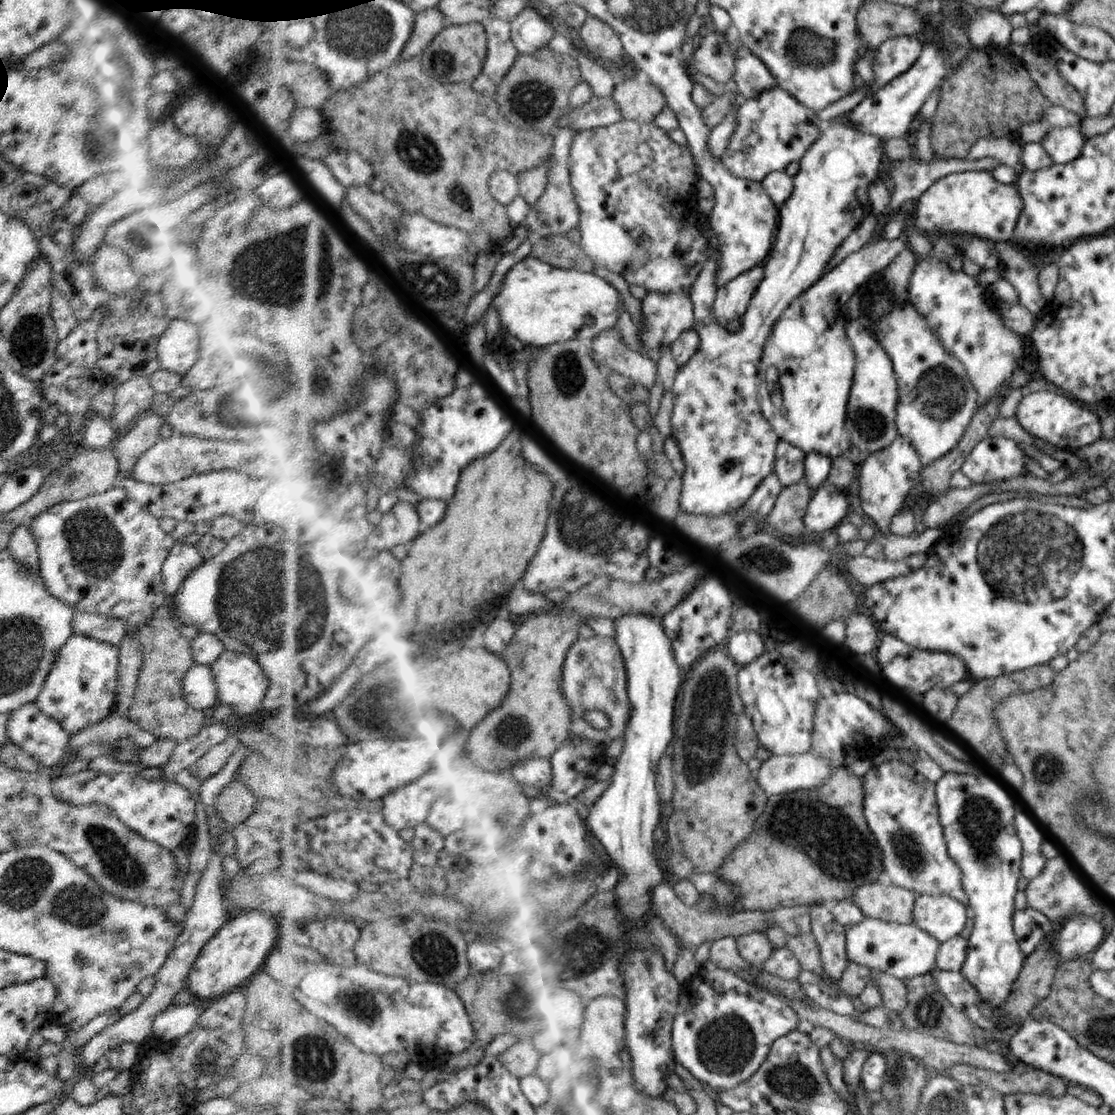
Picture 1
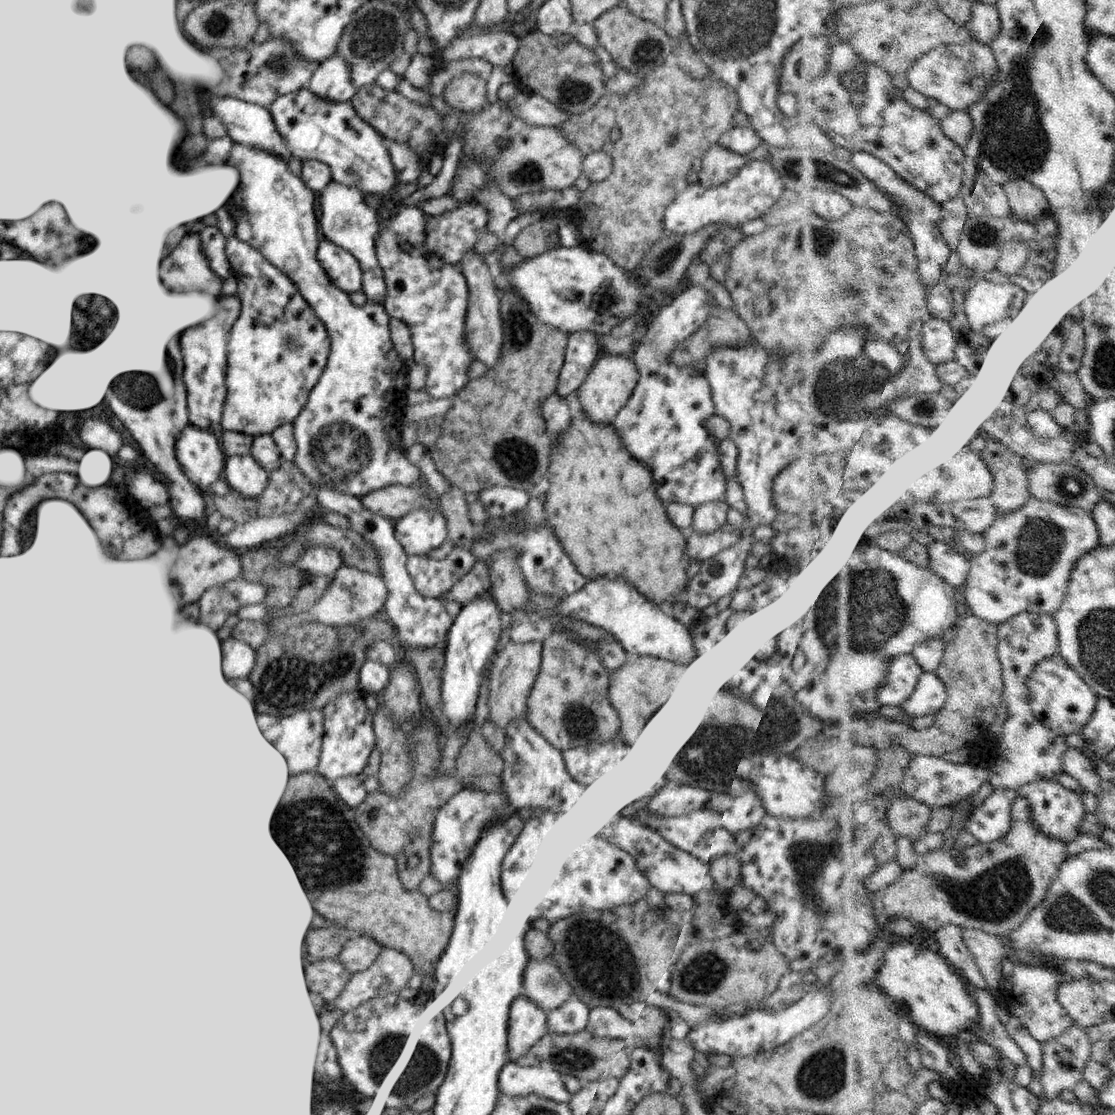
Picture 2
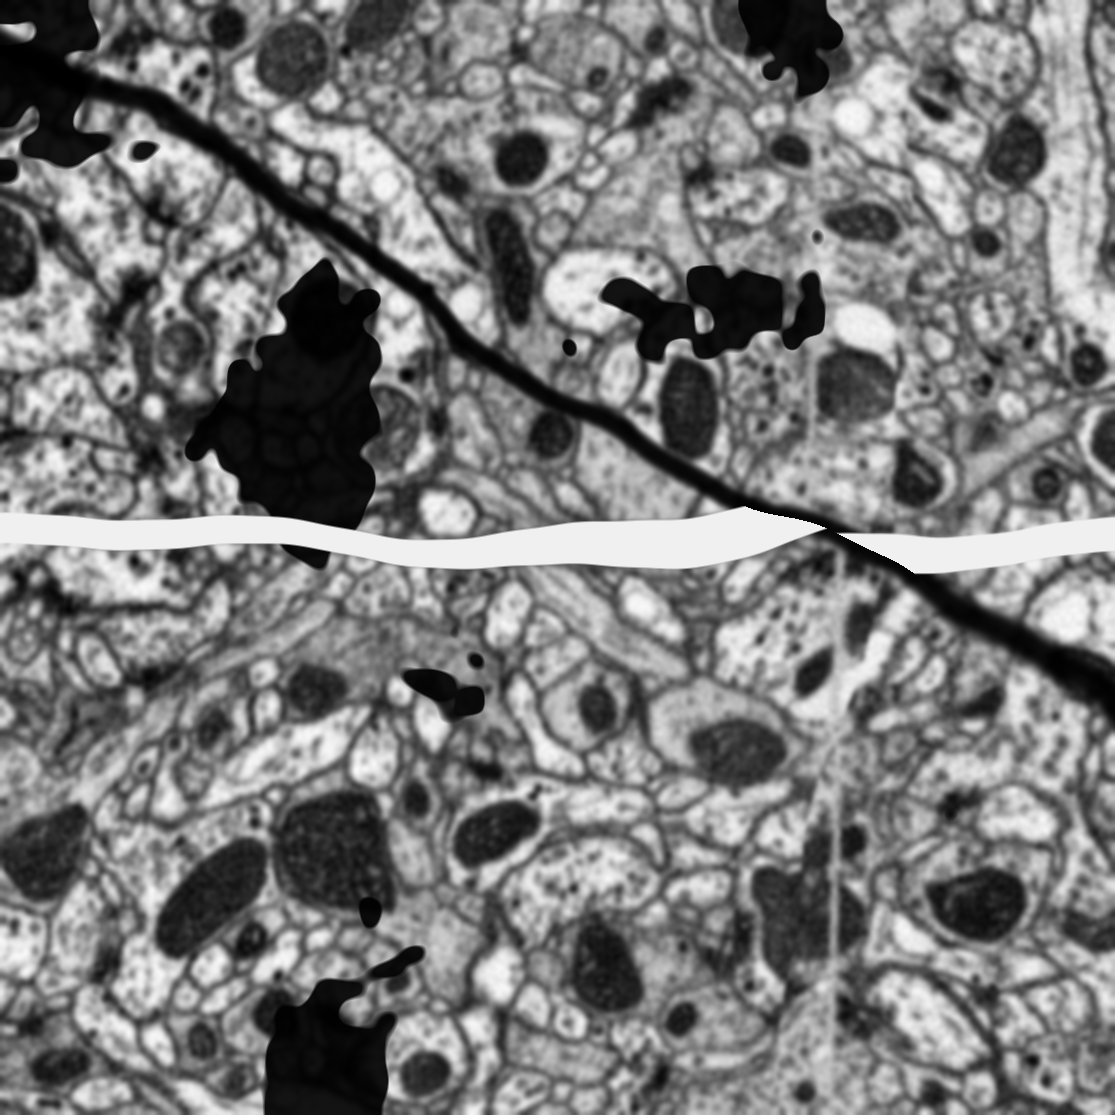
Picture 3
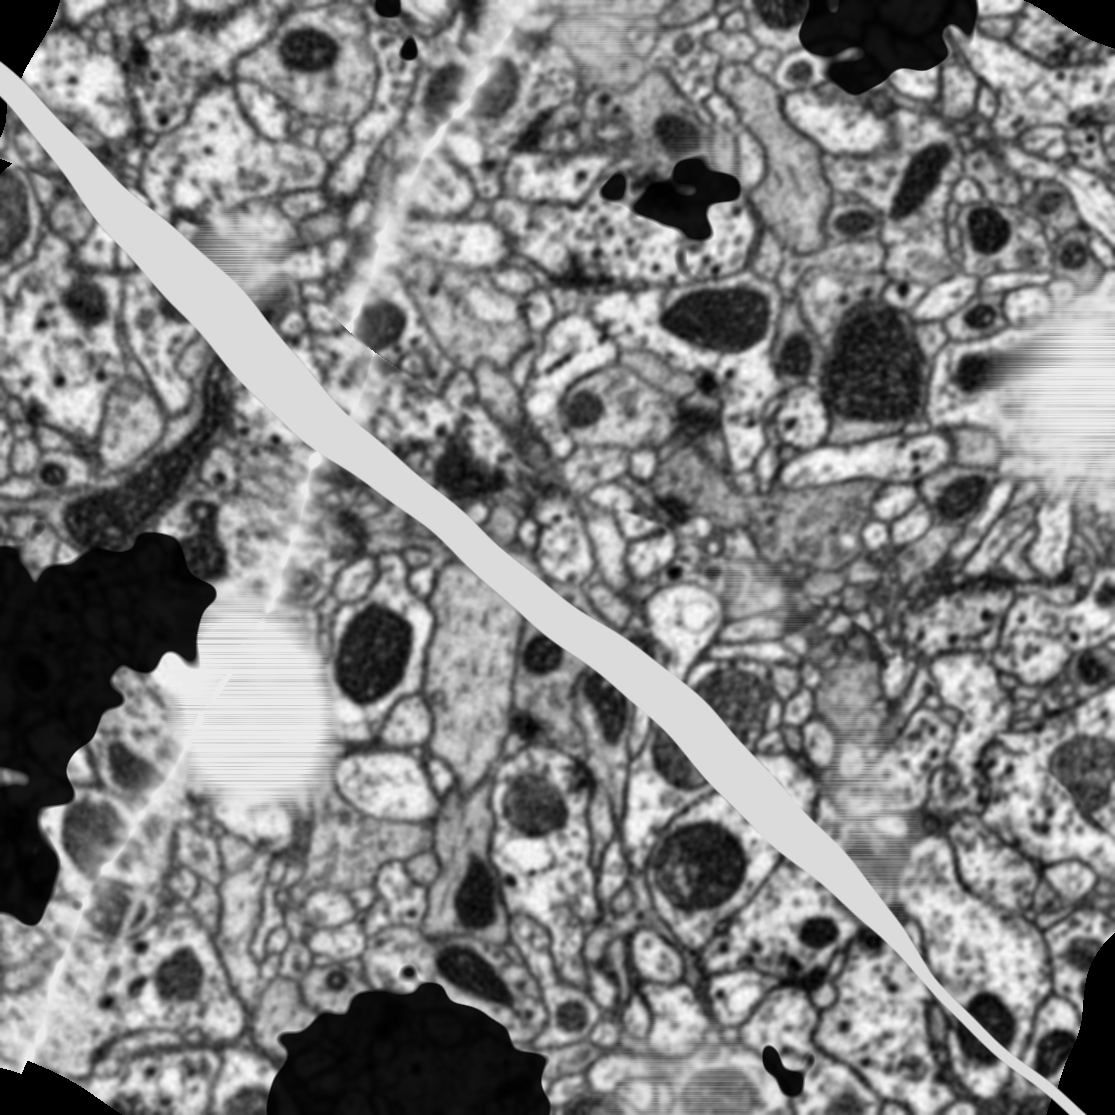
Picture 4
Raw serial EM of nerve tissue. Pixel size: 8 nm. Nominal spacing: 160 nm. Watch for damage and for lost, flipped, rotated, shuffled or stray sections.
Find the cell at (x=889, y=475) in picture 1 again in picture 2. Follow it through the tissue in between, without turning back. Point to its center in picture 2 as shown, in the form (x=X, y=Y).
(x=198, y=451)

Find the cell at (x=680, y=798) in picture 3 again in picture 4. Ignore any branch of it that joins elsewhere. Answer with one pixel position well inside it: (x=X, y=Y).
(x=518, y=282)

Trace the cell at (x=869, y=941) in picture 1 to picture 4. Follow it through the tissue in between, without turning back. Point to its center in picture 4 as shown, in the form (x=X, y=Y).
(x=940, y=300)

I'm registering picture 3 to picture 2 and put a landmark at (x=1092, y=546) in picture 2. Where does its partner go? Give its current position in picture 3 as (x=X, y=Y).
(x=1059, y=585)

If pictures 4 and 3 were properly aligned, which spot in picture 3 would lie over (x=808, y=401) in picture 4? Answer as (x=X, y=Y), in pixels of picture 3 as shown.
(x=384, y=782)

